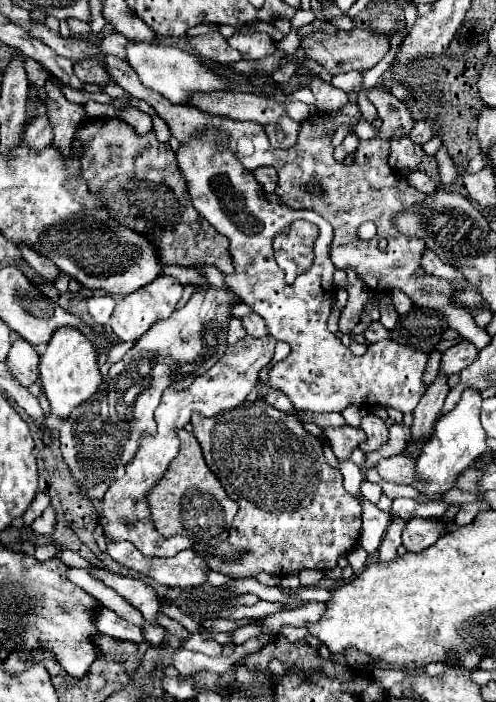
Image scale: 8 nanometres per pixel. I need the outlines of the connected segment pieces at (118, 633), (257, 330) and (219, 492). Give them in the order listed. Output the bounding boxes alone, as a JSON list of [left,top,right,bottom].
[[96,607,144,645],[240,313,266,337],[146,429,238,547]]

